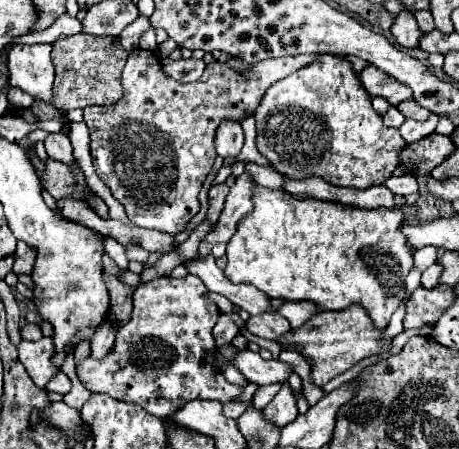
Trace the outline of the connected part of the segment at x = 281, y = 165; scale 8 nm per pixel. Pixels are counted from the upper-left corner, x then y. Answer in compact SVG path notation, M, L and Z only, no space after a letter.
M321 54L311 66L297 70L279 82L275 82L261 100L255 114L257 122L257 148L273 164L273 168L293 180L305 180L319 176L333 186L369 188L383 184L399 166L399 154L407 146L397 128L385 128L381 116L373 110L369 94L359 84L351 64L341 56Z

